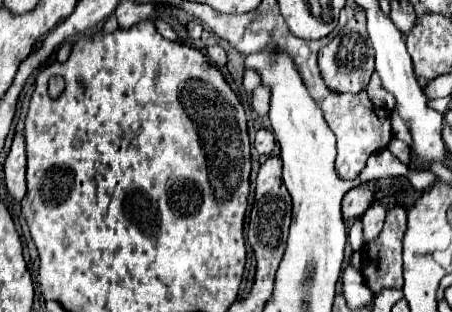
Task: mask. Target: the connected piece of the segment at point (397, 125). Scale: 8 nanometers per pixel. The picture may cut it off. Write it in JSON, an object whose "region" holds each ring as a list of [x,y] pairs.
{"region":[[[395,111],[391,113],[391,131],[393,131],[393,137],[405,141],[409,147],[411,147],[411,135],[407,135],[407,123],[403,123],[403,119],[399,119],[399,115],[395,115]]]}

